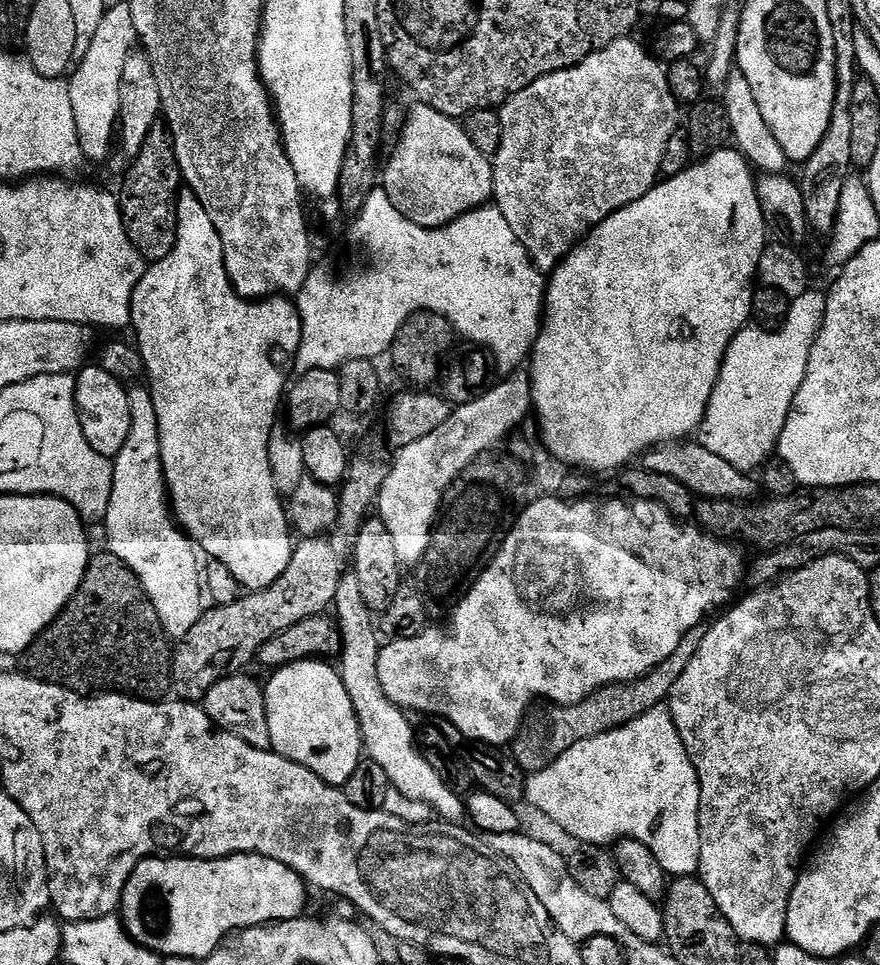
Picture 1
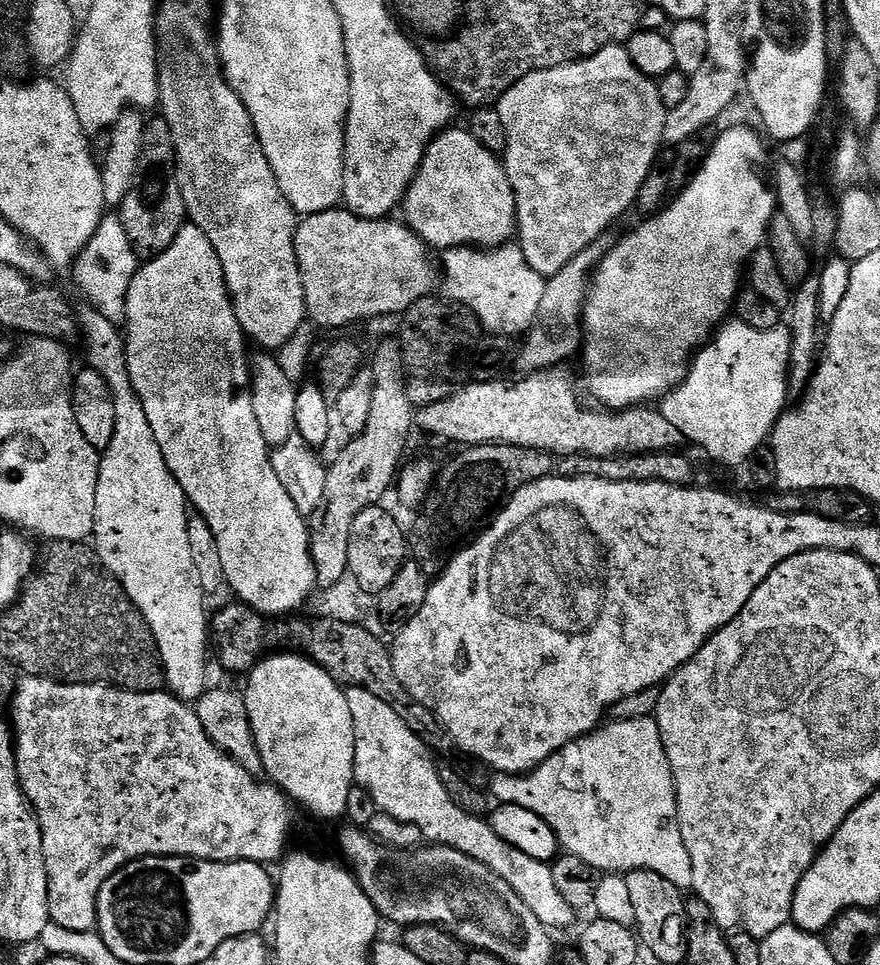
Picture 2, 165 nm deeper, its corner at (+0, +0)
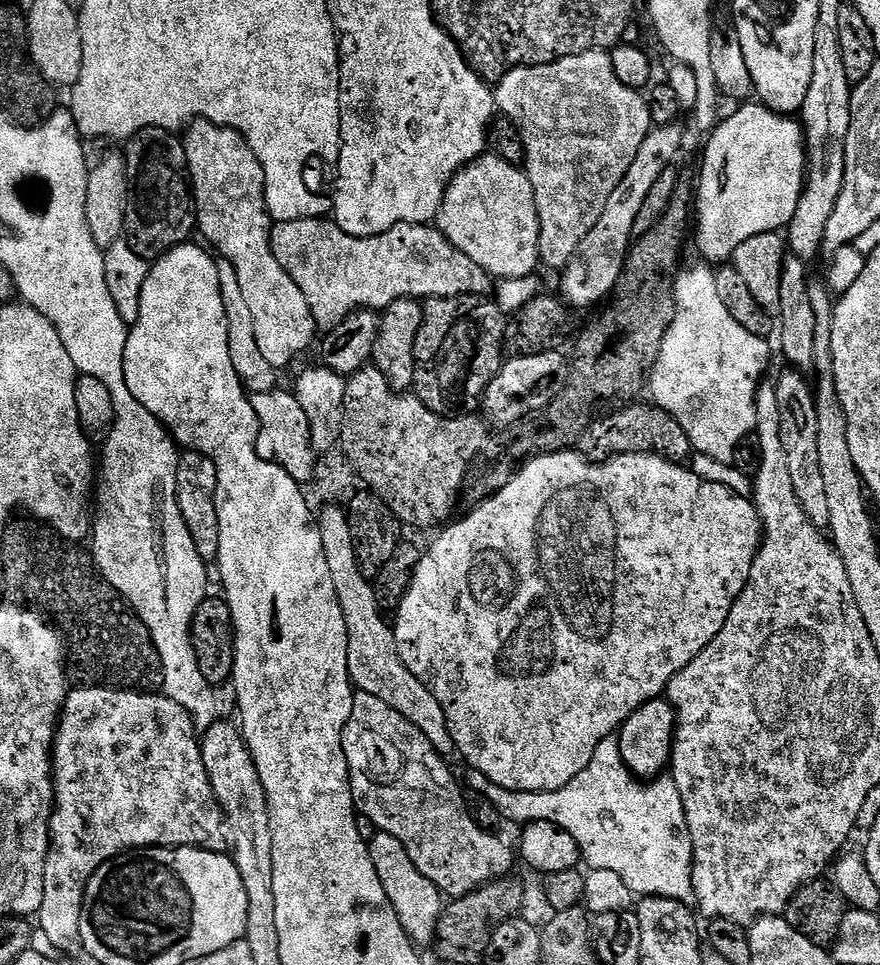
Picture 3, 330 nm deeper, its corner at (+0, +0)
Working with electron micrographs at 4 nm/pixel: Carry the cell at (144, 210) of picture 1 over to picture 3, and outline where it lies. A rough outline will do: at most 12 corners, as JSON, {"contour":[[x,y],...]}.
{"contour":[[127,141],[124,236],[152,262],[194,232],[184,141]]}

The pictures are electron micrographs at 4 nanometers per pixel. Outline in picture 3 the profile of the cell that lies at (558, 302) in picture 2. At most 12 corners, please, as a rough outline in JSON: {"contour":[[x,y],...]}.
{"contour":[[675,122],[653,127],[606,198],[590,234],[563,265],[569,309],[613,293],[628,236],[684,140]]}

